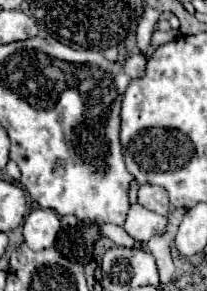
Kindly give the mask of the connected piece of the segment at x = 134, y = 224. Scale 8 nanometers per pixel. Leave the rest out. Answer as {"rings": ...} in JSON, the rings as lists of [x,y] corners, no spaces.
{"rings":[[[135,203],[129,207],[129,213],[127,213],[127,219],[123,223],[123,229],[135,237],[137,241],[141,243],[147,243],[153,235],[159,235],[165,231],[165,225],[167,225],[167,217],[163,215],[157,215],[149,209],[145,209],[143,205]]]}

